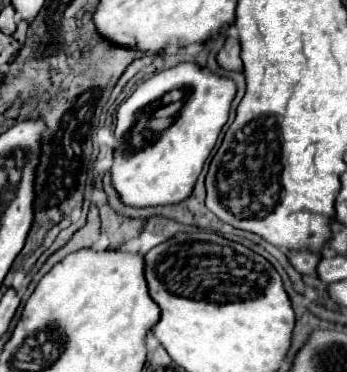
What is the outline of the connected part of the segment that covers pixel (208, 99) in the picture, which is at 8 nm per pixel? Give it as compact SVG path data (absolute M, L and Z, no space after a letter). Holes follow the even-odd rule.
M181 63L173 69L161 71L147 81L143 81L135 93L123 101L117 109L117 127L115 139L119 147L115 151L115 159L111 165L111 183L117 191L119 199L127 207L163 207L185 201L195 187L195 181L203 169L205 159L217 143L217 137L223 125L229 119L229 105L235 97L235 83L225 77L217 77L195 63ZM161 113L179 113L169 129L161 133Z

